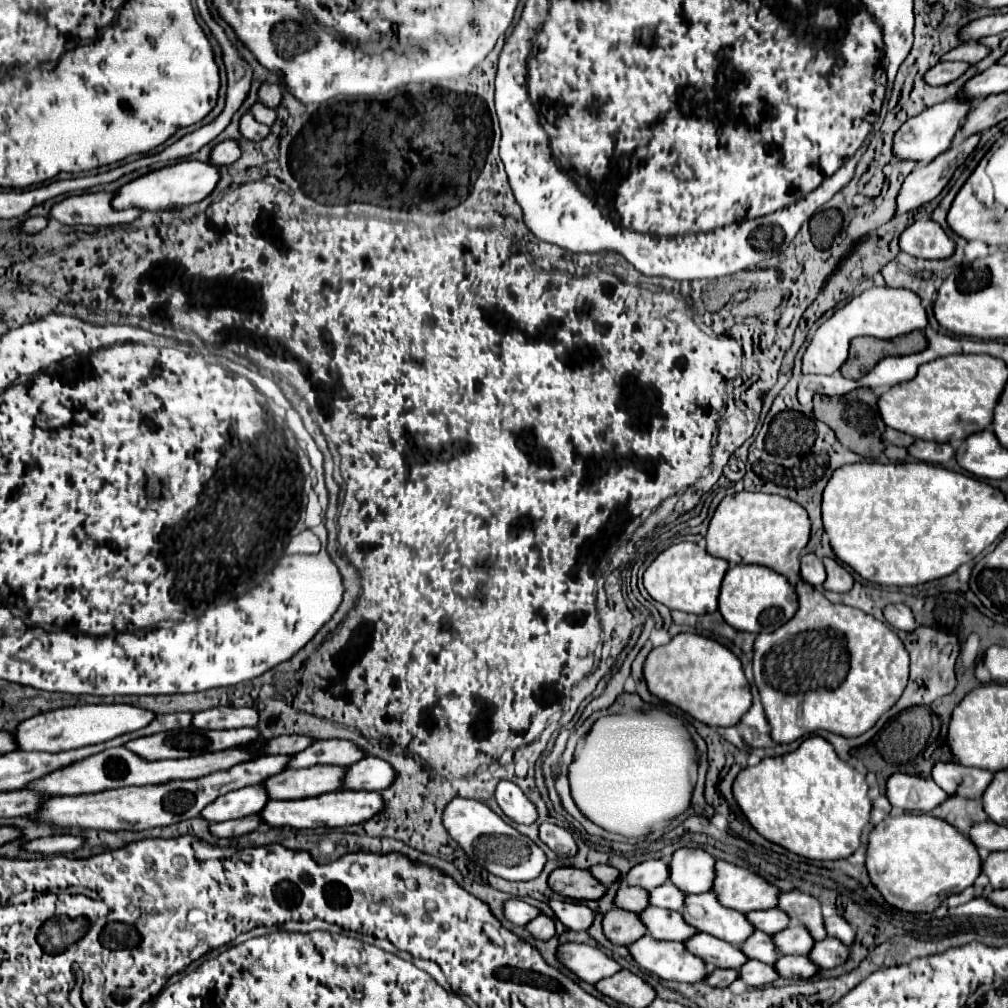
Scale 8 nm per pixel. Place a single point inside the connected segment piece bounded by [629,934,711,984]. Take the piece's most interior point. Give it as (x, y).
(670, 960)

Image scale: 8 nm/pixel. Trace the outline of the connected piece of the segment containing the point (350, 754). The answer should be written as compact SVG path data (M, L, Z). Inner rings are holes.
M317 740L311 744L307 750L299 752L293 756L289 762L289 768L303 768L303 766L315 766L315 764L305 764L305 762L323 762L331 764L335 760L337 766L351 766L359 762L363 756L367 756L359 746L355 746L351 740Z

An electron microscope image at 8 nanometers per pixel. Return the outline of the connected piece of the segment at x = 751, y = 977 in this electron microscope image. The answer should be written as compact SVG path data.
M755 960L741 966L739 974L741 974L739 978L745 980L749 986L765 986L765 984L779 980L779 972L775 970L775 966L767 966L767 964L755 962Z

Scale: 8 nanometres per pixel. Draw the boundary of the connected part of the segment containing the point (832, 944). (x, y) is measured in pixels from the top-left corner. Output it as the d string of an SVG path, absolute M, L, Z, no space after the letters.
M829 936L821 942L815 942L809 958L827 970L827 968L837 968L843 962L847 962L849 954L851 954L849 946L843 946L843 942L837 942L835 938Z

